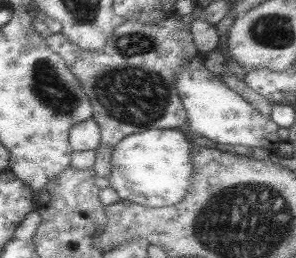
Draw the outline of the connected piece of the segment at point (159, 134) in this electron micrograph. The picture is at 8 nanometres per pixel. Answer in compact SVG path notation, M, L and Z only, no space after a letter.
M149 128L127 135L111 147L108 187L120 200L147 207L172 206L187 194L192 174L190 147L187 137L177 130Z

